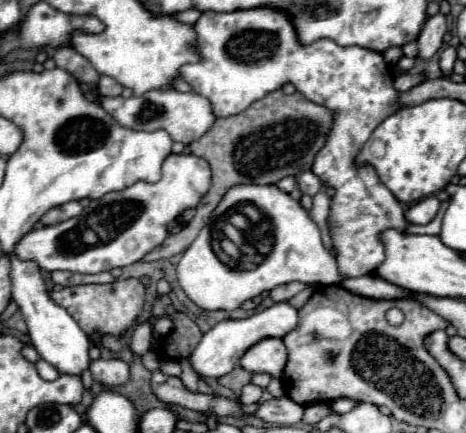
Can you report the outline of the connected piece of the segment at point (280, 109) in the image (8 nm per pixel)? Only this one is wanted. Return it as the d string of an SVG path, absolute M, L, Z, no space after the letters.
M275 90L265 98L253 102L241 114L219 118L201 140L191 142L191 152L205 158L213 170L213 184L195 208L195 218L181 232L167 236L165 242L153 252L145 254L141 262L163 260L185 252L185 248L189 248L189 244L195 240L197 232L209 222L211 212L217 208L221 196L225 196L229 188L237 184L277 184L285 176L297 176L299 172L309 170L317 152L329 138L333 118L335 114L329 108L305 100L299 92L285 96L281 90Z

